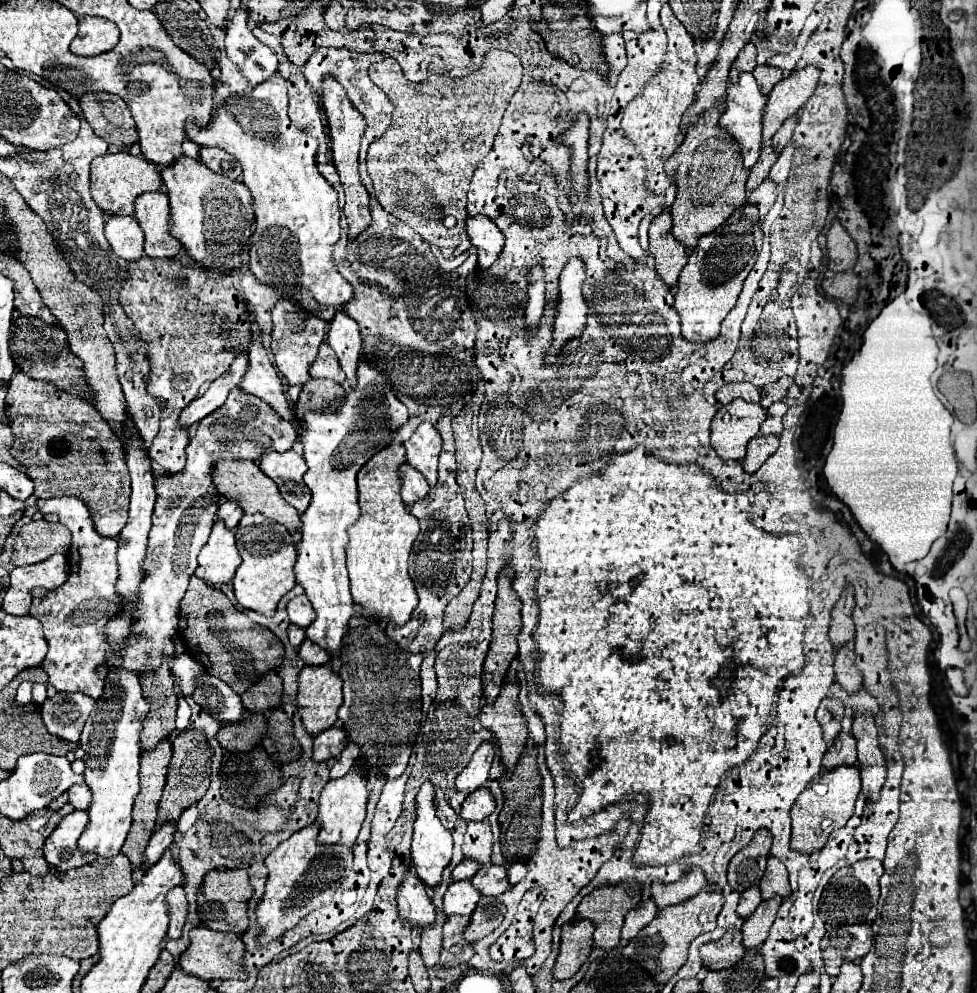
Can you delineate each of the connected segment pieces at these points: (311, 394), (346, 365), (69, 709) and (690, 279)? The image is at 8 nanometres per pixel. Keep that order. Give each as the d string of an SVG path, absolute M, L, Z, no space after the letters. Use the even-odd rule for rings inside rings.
M310 379L310 383L306 383L296 403L296 419L300 419L302 423L304 413L308 411L316 411L316 413L322 413L326 409L338 411L344 405L344 395L346 393L342 385L338 383L332 383L328 379Z
M338 311L328 329L328 345L334 349L342 371L346 373L346 385L356 385L356 369L360 363L362 337L354 319L350 319L344 311Z
M56 693L52 699L46 699L40 705L40 717L48 729L48 733L78 743L84 723L94 709L94 699L84 693Z
M744 205L738 209L718 231L700 237L698 245L692 249L686 267L680 273L676 293L674 293L674 309L680 315L682 337L690 343L708 345L718 337L720 325L724 317L736 305L736 299L742 291L742 283L750 273L756 251L762 247L762 229L758 211L752 205Z

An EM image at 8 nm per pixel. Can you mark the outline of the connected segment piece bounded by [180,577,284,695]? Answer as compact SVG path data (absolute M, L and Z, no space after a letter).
M198 577L190 579L188 591L180 603L180 635L186 641L188 653L198 659L210 675L222 679L238 695L268 669L278 667L284 653L284 645L270 629L250 621L220 589L206 585Z

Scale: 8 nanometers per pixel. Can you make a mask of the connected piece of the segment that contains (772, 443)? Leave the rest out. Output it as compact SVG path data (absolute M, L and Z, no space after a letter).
M756 435L748 443L748 453L742 459L742 467L746 473L754 473L770 455L776 453L779 447L779 437L776 435Z

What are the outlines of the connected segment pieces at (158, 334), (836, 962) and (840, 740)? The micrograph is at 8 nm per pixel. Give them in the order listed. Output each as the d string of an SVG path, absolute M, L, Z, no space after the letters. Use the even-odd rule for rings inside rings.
M142 257L138 261L134 261L128 269L128 279L122 287L122 307L124 311L130 315L130 319L136 325L136 331L144 337L144 341L148 343L148 355L152 359L152 371L148 377L148 391L156 397L160 397L162 403L162 423L160 423L160 431L154 437L148 455L152 461L156 461L158 465L162 465L170 475L184 471L186 465L186 455L184 449L190 443L188 439L188 431L186 429L178 429L178 415L180 411L198 395L198 389L202 383L206 381L214 381L218 379L234 361L234 355L224 349L222 341L218 339L220 333L220 323L232 321L232 335L240 341L240 347L246 349L250 343L250 335L252 335L252 323L248 321L248 309L244 303L244 297L240 295L240 289L234 287L232 279L208 279L208 275L204 275L204 271L196 271L196 267L192 267L192 263L182 263L182 261L170 261L170 259L152 259L152 257ZM176 277L184 277L186 279L186 287L182 289L180 285L174 283Z
M866 923L844 925L834 937L824 937L822 941L824 967L830 977L838 975L838 969L846 961L858 961L870 951L872 929Z
M842 731L836 741L828 747L824 761L822 761L822 771L830 771L840 765L854 765L856 763L856 739Z

